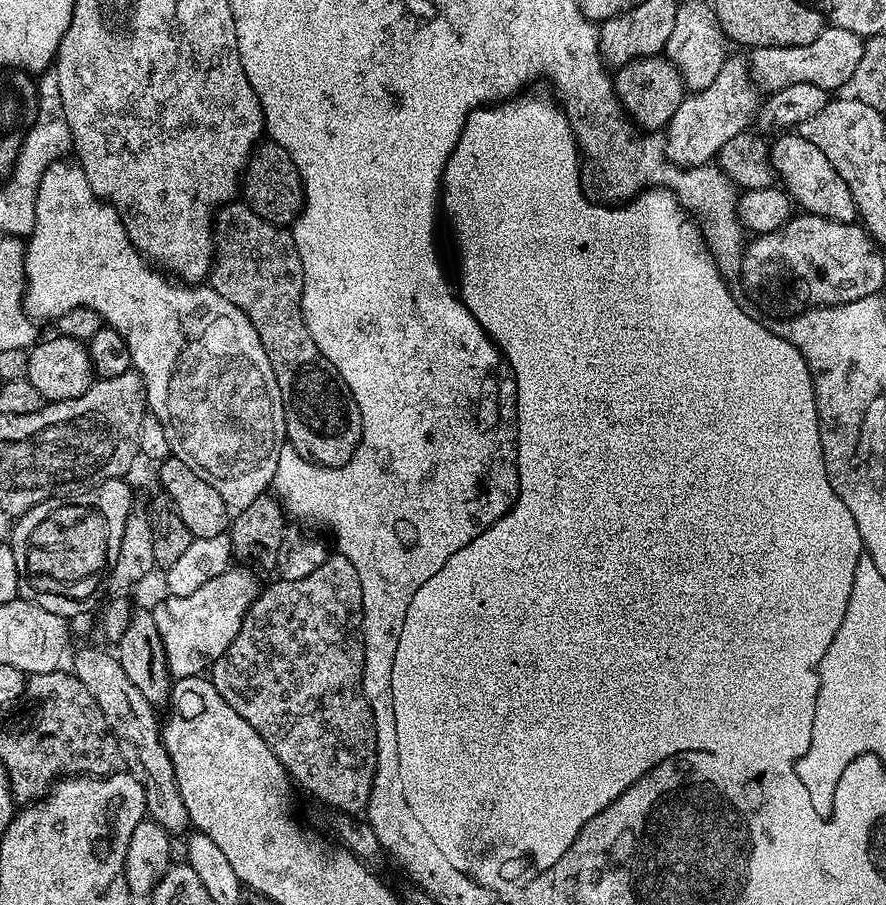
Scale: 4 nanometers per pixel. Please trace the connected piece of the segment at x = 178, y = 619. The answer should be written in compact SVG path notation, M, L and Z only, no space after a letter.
M229 566L218 578L210 578L206 586L198 586L194 594L167 595L165 600L151 609L154 622L158 622L158 634L164 639L168 669L176 680L207 673L218 658L234 642L242 626L248 608L256 601L262 584L248 572L239 572Z

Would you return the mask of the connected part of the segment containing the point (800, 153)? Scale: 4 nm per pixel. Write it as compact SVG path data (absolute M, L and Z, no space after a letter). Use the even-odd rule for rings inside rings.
M792 130L780 134L770 144L772 165L779 183L797 205L800 204L809 216L821 216L827 220L837 220L843 224L851 224L857 219L858 213L854 195L850 187L842 180L842 175L830 164L818 146L800 136L799 131Z

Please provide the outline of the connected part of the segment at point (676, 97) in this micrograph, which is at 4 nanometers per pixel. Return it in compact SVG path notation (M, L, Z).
M663 55L638 58L615 69L616 96L633 124L640 130L664 130L682 106L686 89L672 61Z

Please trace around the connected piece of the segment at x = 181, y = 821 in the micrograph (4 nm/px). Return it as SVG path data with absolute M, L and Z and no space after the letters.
M80 648L72 656L71 671L90 690L94 702L108 723L108 729L118 742L118 750L124 759L124 768L128 775L138 778L142 790L146 794L146 812L151 819L159 822L169 834L187 833L190 825L186 814L186 802L182 802L182 794L178 790L178 782L174 778L174 766L170 762L170 754L164 745L162 724L156 720L157 709L126 678L126 670L122 670L119 659L100 648Z

